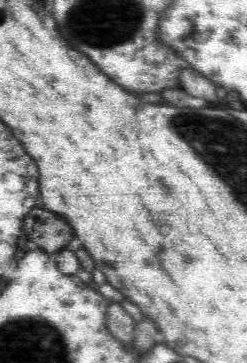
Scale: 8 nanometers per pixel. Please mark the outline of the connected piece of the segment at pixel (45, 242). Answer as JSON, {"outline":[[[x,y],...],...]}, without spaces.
{"outline":[[[32,208],[24,219],[24,244],[55,255],[72,240],[72,228],[54,212]]]}

